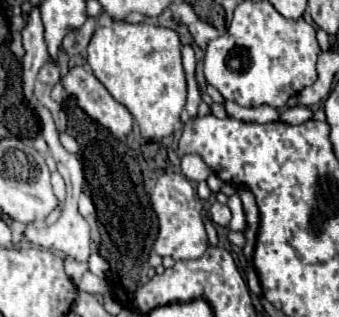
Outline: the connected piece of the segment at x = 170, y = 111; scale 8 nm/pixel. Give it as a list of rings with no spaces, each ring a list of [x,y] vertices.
[[[113,21],[107,27],[97,27],[91,43],[87,47],[87,63],[93,69],[93,75],[105,83],[105,89],[119,101],[129,107],[135,123],[141,129],[145,139],[161,139],[173,133],[173,123],[179,121],[179,115],[185,107],[185,73],[181,65],[181,41],[179,33],[173,29],[149,25],[149,23],[127,23],[127,21]]]

